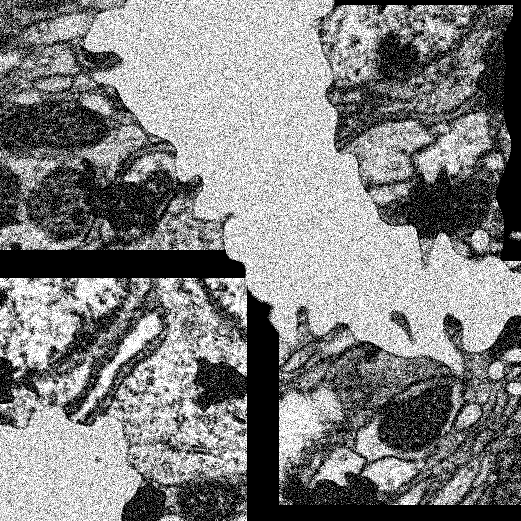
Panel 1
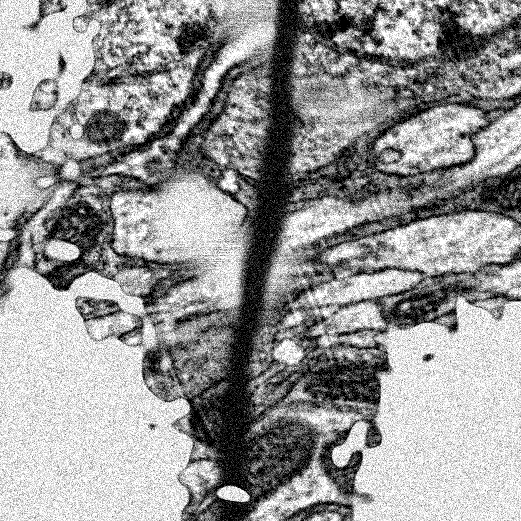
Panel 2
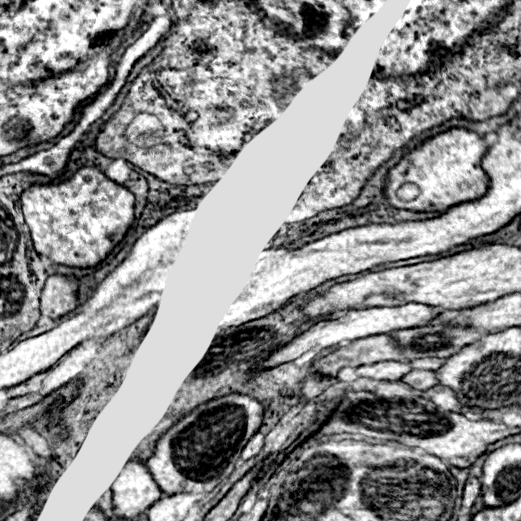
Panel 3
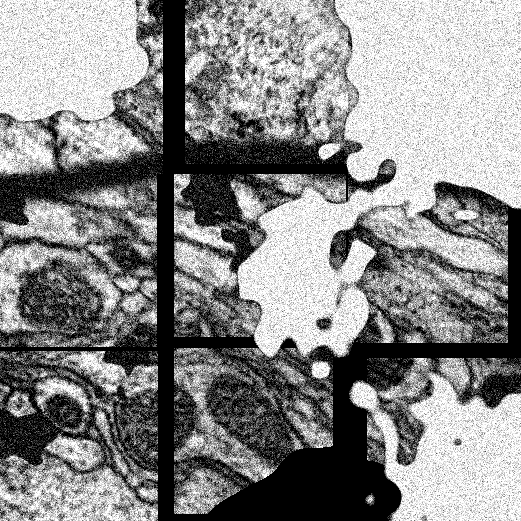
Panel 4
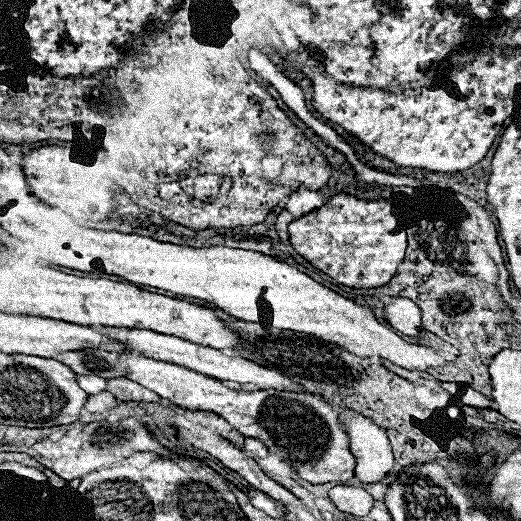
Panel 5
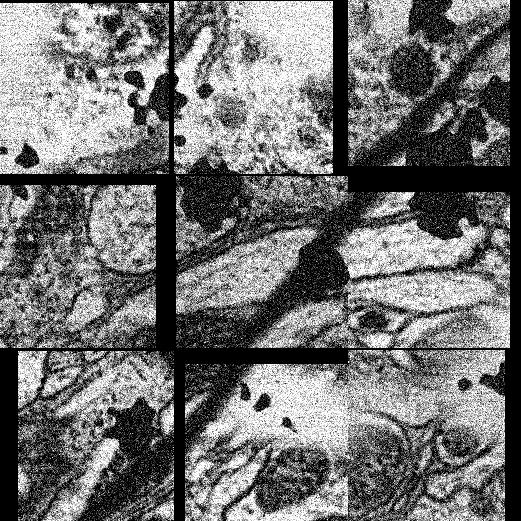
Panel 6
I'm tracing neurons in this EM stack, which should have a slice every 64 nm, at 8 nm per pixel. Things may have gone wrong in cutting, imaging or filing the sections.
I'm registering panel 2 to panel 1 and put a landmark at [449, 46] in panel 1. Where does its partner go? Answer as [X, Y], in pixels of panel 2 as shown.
[519, 31]

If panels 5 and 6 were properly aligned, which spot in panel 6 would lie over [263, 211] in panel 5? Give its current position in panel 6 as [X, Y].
[259, 191]

